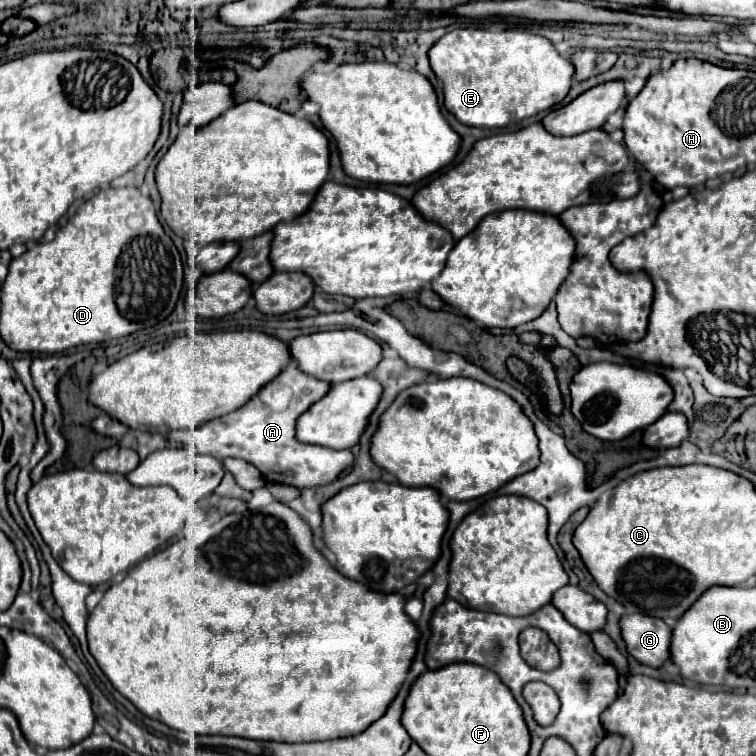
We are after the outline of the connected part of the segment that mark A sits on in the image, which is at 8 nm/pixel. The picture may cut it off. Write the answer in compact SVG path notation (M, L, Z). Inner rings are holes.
M290 363L282 371L282 375L278 379L274 379L274 383L290 389L290 393L292 393L288 399L288 405L284 409L276 411L260 395L256 395L254 405L252 405L254 407L252 417L248 417L248 409L244 405L244 407L236 409L234 413L228 413L224 417L218 417L214 421L200 425L198 429L184 431L184 433L176 431L176 441L180 443L184 437L184 443L188 447L192 447L196 453L212 455L218 461L224 461L226 457L244 459L244 461L252 463L254 467L258 467L270 483L284 483L284 485L304 489L304 487L316 487L316 485L326 485L326 483L334 481L344 467L354 463L352 451L332 451L322 445L302 443L296 439L296 431L294 431L298 417L310 405L314 405L318 399L322 399L322 395L326 395L332 385L302 373L296 367L296 363Z

